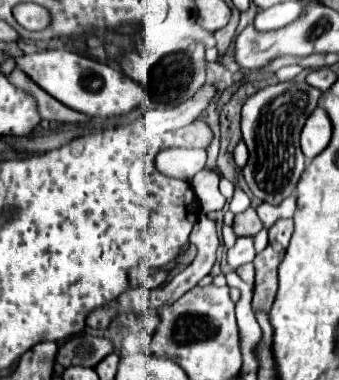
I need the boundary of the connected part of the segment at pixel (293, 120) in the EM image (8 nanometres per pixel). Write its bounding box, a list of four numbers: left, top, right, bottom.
[242,80,320,204]

